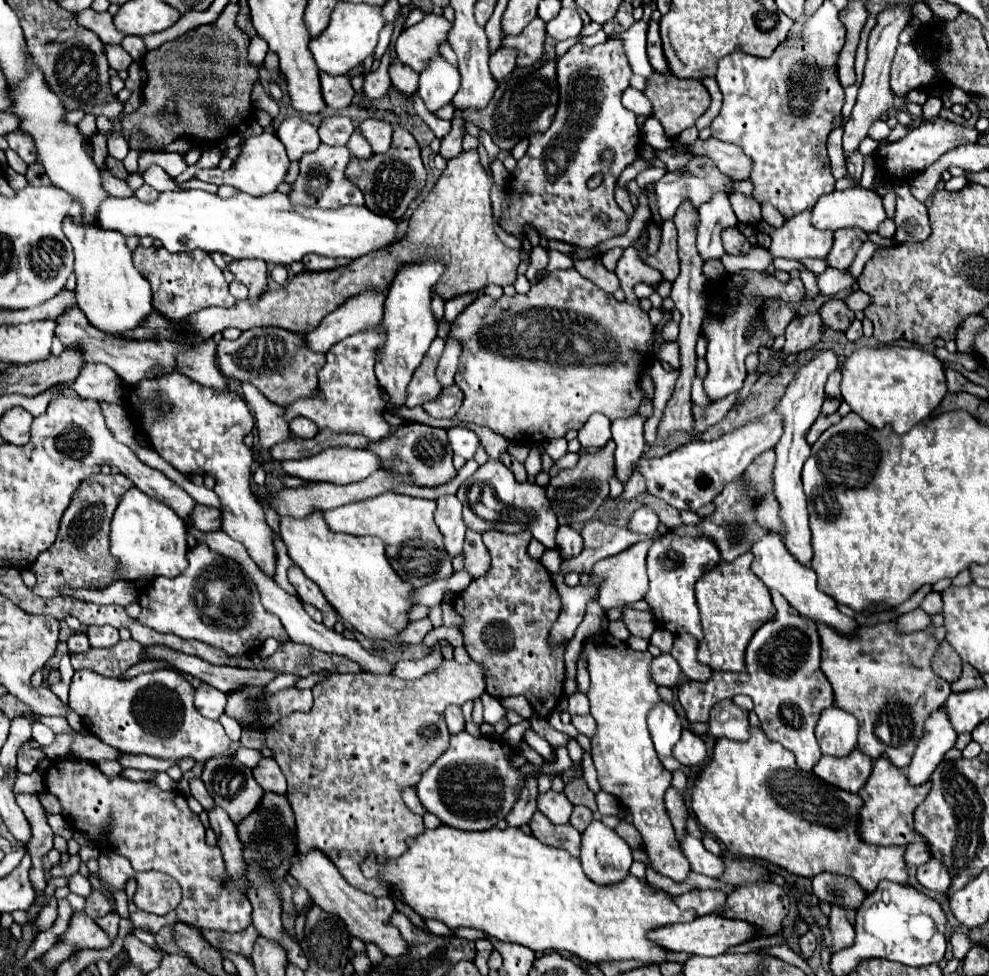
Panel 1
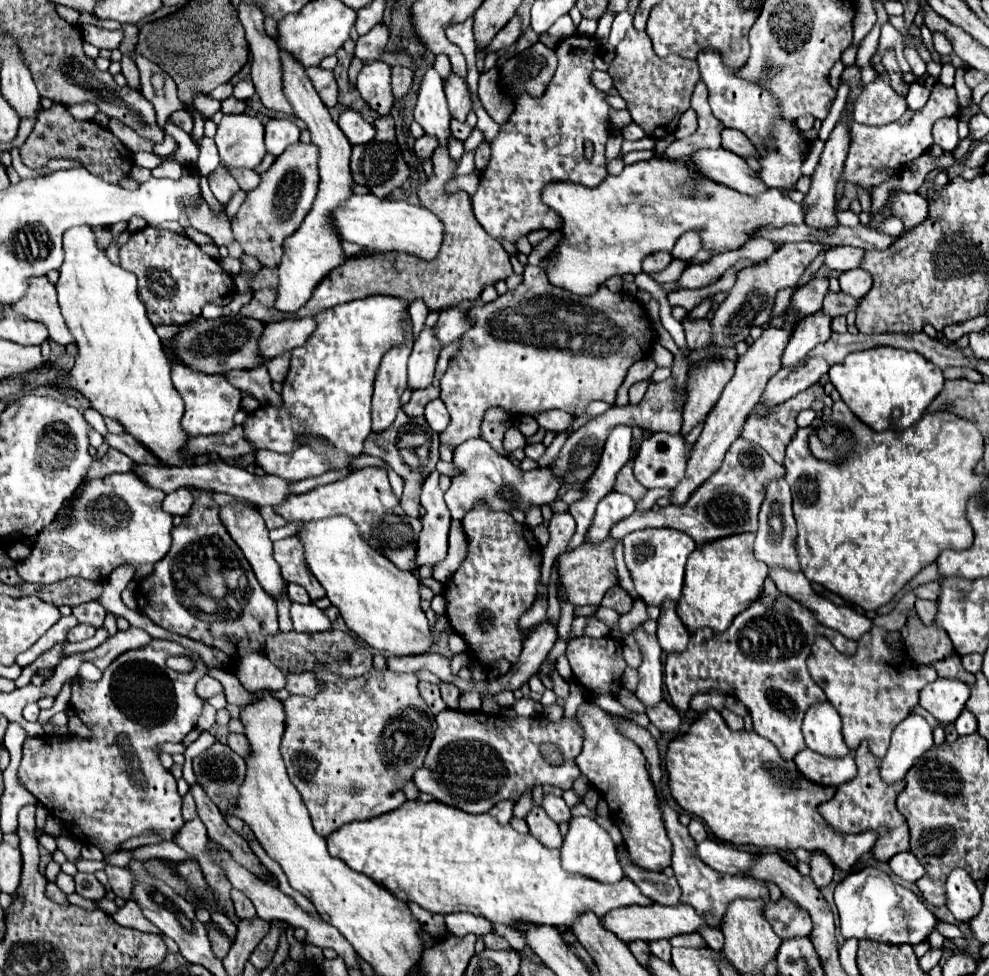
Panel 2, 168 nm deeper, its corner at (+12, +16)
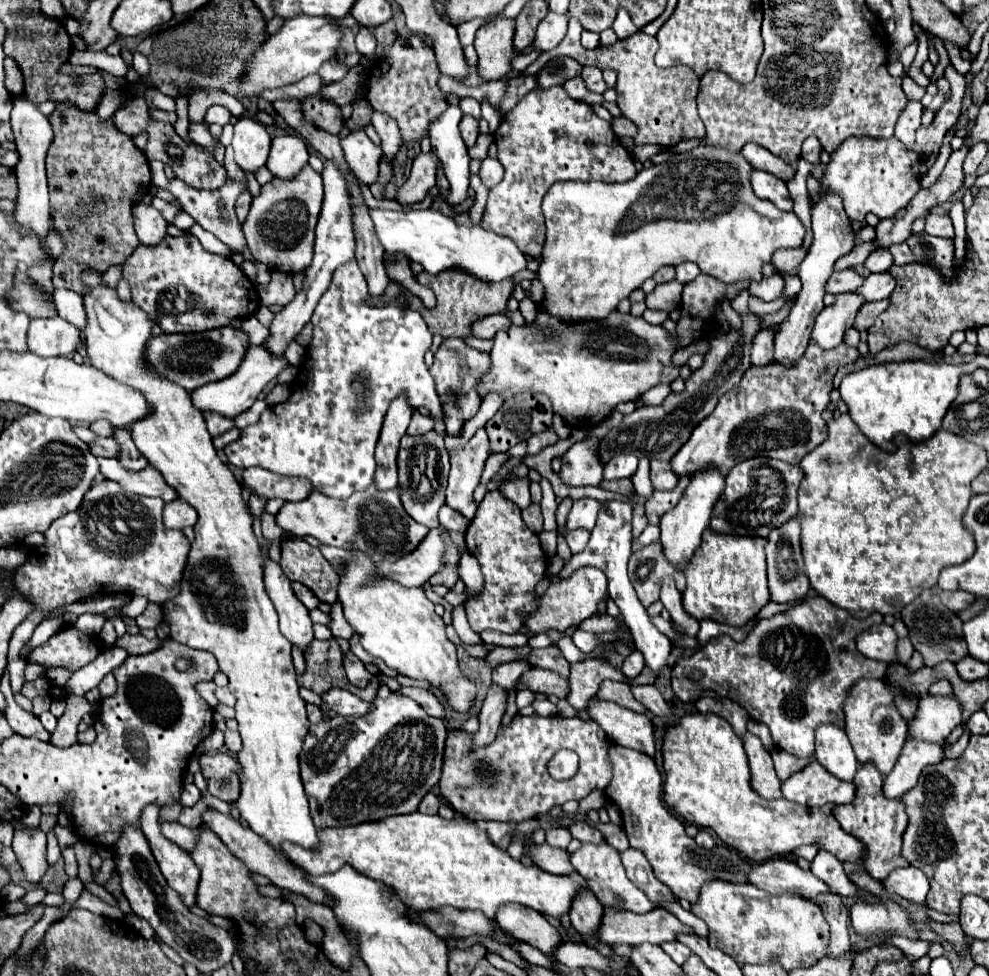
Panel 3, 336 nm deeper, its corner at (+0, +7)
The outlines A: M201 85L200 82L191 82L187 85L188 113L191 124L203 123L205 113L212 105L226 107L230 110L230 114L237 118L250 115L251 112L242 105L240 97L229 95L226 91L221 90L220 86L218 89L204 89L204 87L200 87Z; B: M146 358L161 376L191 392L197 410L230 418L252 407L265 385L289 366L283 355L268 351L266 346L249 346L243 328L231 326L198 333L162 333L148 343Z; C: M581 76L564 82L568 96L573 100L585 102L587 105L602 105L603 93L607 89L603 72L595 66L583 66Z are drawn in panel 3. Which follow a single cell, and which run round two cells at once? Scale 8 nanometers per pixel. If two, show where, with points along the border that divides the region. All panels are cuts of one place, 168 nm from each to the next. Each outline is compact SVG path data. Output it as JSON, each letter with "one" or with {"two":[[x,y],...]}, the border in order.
{"A":"one","B":{"two":[[250,346],[240,364],[231,374],[220,380],[202,384],[191,392]]},"C":{"two":[[581,75],[581,79],[591,90],[601,94]]}}

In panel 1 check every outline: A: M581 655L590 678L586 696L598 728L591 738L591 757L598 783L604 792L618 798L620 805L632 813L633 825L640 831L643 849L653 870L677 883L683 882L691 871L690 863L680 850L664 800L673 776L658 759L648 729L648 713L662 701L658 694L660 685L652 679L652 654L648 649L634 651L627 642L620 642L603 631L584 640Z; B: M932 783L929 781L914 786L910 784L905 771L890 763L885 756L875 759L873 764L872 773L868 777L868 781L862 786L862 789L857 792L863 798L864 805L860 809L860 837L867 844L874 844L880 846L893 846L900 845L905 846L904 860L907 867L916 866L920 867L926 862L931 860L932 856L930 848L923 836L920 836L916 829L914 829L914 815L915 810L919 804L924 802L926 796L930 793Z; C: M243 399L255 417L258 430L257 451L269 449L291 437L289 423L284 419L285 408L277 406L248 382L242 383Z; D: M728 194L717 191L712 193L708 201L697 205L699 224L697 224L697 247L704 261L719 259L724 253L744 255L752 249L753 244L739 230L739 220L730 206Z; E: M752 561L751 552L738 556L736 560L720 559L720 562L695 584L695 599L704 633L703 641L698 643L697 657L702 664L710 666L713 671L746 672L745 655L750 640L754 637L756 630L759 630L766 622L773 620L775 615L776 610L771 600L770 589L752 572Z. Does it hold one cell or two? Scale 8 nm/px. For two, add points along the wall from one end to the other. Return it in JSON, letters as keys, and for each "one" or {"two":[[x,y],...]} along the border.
{"A":"one","B":"one","C":"one","D":{"two":[[738,227],[735,225],[727,226],[720,233],[722,247],[725,252]]},"E":"one"}

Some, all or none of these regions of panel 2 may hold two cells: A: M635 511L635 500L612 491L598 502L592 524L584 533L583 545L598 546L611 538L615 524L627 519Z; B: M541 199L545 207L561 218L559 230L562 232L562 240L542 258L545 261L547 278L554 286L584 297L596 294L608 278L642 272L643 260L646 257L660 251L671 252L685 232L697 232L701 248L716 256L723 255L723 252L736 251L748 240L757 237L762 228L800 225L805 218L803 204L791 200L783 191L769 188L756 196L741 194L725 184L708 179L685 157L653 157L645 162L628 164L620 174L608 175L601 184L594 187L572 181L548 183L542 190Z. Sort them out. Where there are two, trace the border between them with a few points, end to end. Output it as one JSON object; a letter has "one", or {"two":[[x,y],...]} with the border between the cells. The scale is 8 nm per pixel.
{"A":"one","B":"one"}

